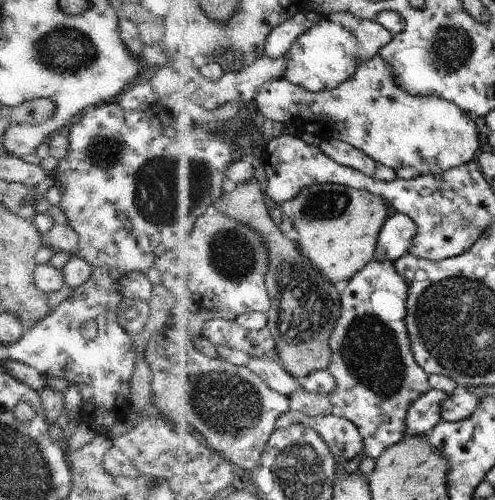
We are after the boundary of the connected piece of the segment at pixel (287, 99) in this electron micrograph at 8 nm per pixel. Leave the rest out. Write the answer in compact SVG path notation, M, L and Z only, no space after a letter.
M376 56L362 65L358 72L347 80L336 90L324 90L320 92L308 90L304 86L298 86L287 78L274 78L266 82L259 92L256 100L258 110L274 121L284 122L286 125L297 127L300 120L300 102L304 108L304 116L312 116L312 110L318 114L328 114L328 128L332 130L332 136L342 139L352 146L366 152L394 170L400 170L406 166L414 166L421 175L441 174L446 170L456 169L460 164L465 165L470 160L475 160L476 150L478 150L478 130L474 120L466 116L466 112L456 103L450 102L449 99L442 98L440 94L413 94L412 91L406 90L397 80L397 72L394 66L384 58Z

